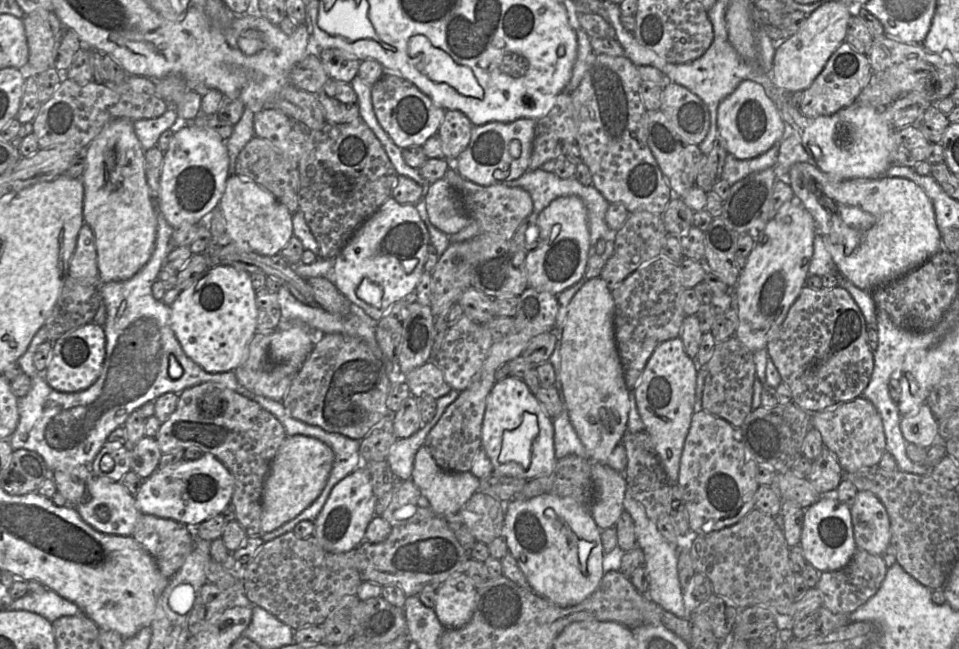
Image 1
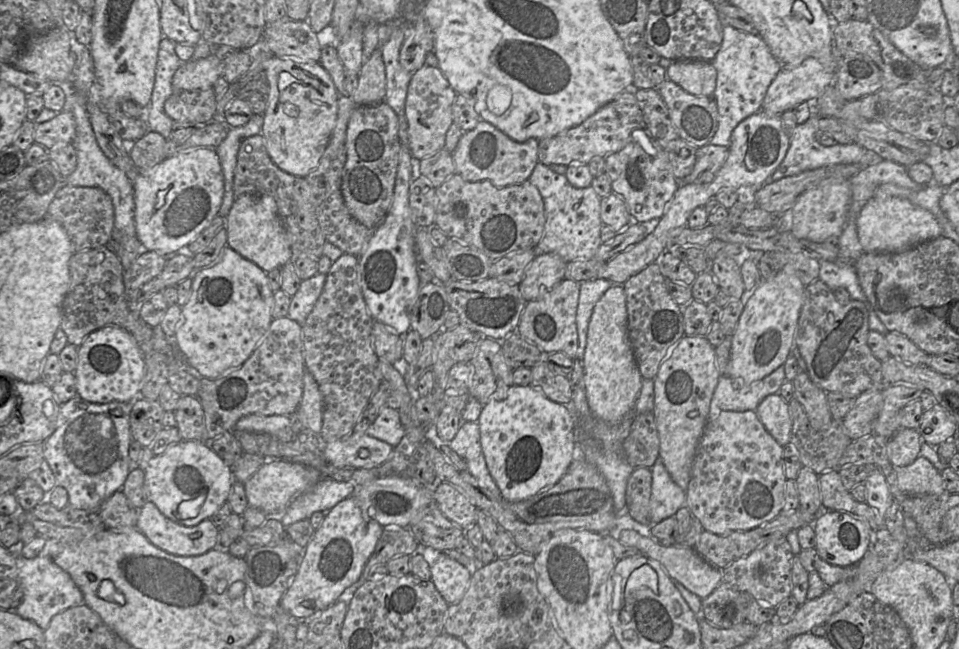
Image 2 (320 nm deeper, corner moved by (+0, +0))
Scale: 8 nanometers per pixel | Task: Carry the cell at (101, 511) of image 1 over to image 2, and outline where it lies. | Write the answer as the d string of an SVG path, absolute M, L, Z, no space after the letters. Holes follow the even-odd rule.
M148 501L141 509L136 524L156 547L178 556L199 556L216 547L219 528L211 518L194 526L185 526L163 515Z

